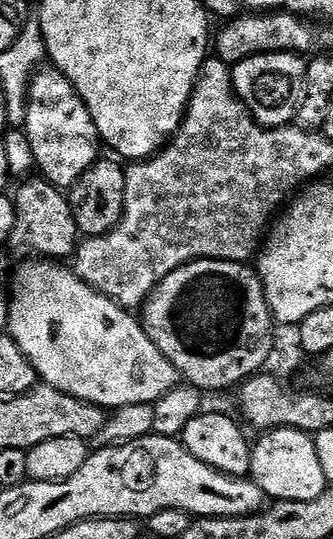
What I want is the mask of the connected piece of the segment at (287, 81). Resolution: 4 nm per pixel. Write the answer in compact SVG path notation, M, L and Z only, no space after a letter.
M262 52L233 65L234 89L256 123L264 128L285 128L293 121L306 81L306 65L301 55L292 52Z

